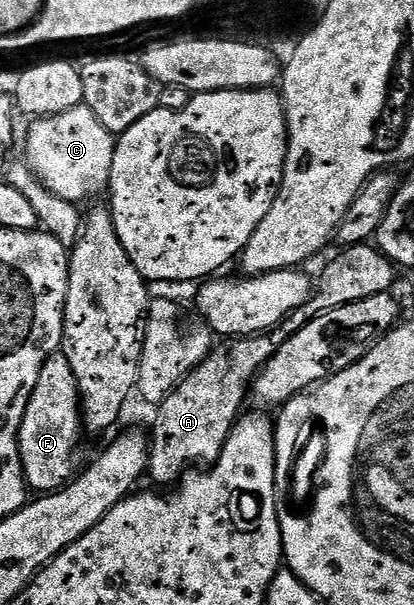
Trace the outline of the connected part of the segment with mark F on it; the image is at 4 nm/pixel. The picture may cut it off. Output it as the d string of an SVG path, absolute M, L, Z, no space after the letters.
M59 350L44 362L36 390L32 390L32 398L20 422L20 462L26 475L26 487L31 493L57 492L74 479L74 451L78 448L81 436L84 436L84 425L78 399L78 383L72 374L72 366L68 366L68 358Z

